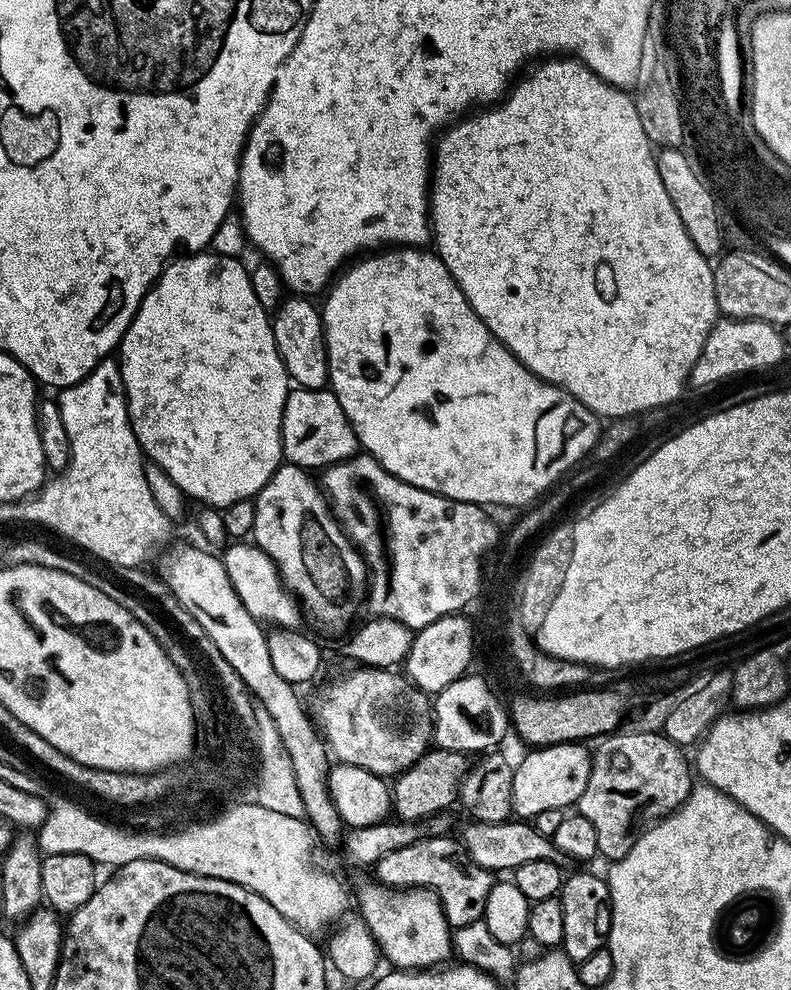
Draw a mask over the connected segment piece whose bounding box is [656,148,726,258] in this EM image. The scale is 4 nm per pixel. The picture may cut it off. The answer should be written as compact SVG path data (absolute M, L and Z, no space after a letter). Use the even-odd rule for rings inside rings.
M661 148L656 152L656 165L658 178L662 178L662 186L666 186L666 194L670 194L670 202L674 202L674 210L678 210L682 226L686 226L686 234L690 234L690 242L694 242L702 255L709 258L719 257L726 248L724 225L714 194L708 189L704 177L692 165L691 155L680 148Z

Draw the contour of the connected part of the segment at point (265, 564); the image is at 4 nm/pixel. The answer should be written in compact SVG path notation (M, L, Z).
M251 543L233 544L223 549L222 559L226 574L230 578L230 586L234 586L238 598L242 598L242 606L246 606L246 610L250 610L250 614L255 620L260 621L261 625L271 626L273 629L299 629L302 609L296 597L284 587L276 563L261 548Z

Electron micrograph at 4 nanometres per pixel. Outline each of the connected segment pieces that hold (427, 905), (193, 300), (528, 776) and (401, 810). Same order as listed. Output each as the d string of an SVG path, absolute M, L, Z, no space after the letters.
M375 878L364 880L354 890L354 900L360 903L359 919L372 932L376 939L379 951L383 959L389 960L391 967L396 970L432 970L443 965L448 955L454 952L453 929L450 927L444 907L440 904L436 893L430 888L387 888Z
M208 250L195 254L184 254L184 257L173 259L156 279L152 289L144 295L136 316L130 322L126 334L120 340L118 363L124 396L128 400L128 417L132 423L134 434L140 443L140 450L151 463L162 466L174 482L184 491L185 497L201 500L200 504L211 506L217 510L229 508L234 502L252 500L260 493L262 486L282 463L284 447L282 446L282 414L286 406L286 398L290 391L288 371L278 354L278 346L274 342L270 314L262 310L258 298L254 295L254 286L250 286L249 269L240 265L235 256L218 256Z
M583 743L549 744L537 747L521 764L515 765L512 773L514 794L512 810L517 817L535 818L542 810L568 810L570 806L579 805L582 790L586 790L586 782L590 782L593 753L588 752Z
M429 750L420 760L411 765L405 772L395 777L391 785L392 812L396 820L427 822L434 816L441 815L460 795L460 783L468 773L470 760L462 752L441 752Z

